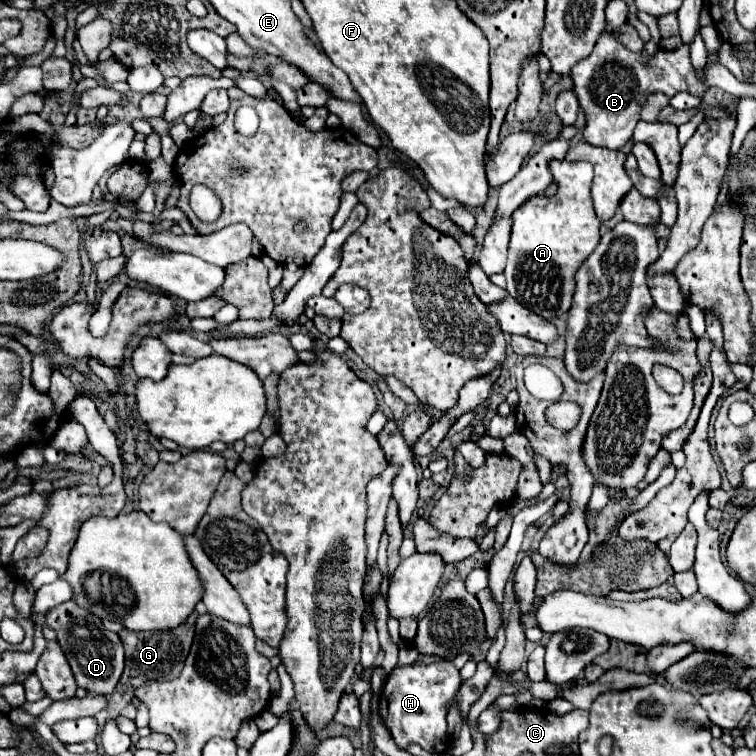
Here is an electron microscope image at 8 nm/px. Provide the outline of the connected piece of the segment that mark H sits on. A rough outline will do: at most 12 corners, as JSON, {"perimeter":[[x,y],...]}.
{"perimeter":[[447,659],[395,667],[379,703],[395,743],[447,751]]}

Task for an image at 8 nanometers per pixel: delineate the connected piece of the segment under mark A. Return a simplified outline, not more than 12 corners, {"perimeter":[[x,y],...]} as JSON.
{"perimeter":[[591,163],[513,213],[507,291],[553,321],[599,243]]}

